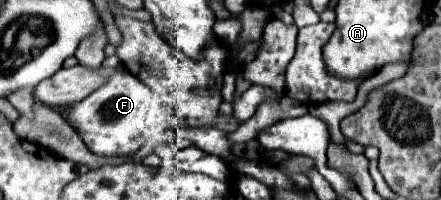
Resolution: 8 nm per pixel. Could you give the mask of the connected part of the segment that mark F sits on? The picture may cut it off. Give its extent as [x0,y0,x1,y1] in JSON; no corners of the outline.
[67,72,151,156]

